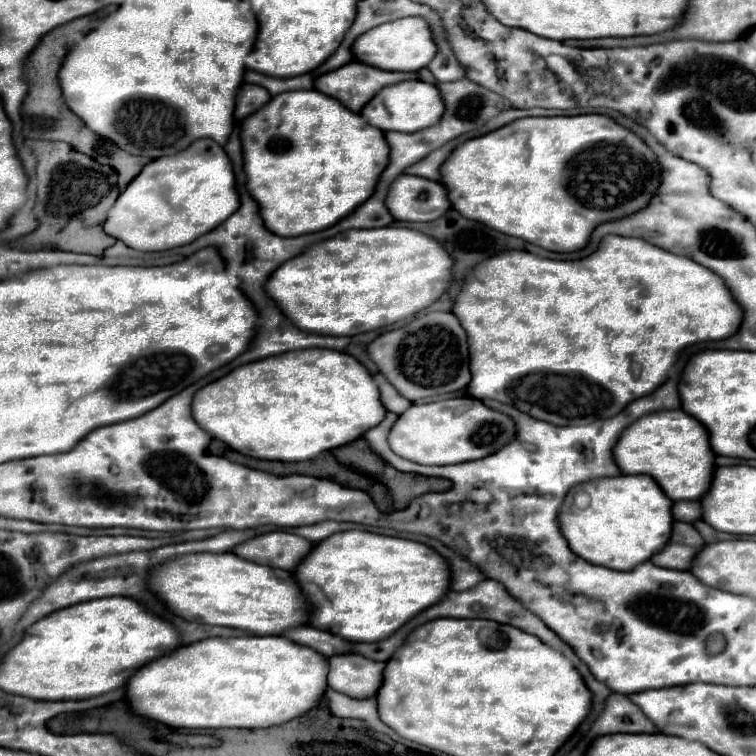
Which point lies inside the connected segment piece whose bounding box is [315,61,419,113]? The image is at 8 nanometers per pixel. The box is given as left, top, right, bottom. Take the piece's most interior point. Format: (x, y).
(357, 83)

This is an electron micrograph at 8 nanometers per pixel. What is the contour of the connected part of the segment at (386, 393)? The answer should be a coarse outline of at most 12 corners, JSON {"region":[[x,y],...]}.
{"region":[[373,375],[381,389],[387,411],[401,415],[411,407],[409,399],[397,395],[397,389],[385,375]]}

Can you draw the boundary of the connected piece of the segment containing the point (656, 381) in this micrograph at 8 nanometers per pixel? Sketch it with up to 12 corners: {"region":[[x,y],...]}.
{"region":[[607,235],[503,251],[453,313],[469,395],[619,415],[743,315],[713,271]]}

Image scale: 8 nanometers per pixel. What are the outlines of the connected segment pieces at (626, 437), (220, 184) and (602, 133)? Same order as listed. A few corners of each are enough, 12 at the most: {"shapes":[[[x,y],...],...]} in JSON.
{"shapes":[[[681,409],[621,433],[623,473],[651,475],[673,501],[709,493],[709,431]],[[213,139],[151,161],[105,233],[137,251],[187,245],[239,207]],[[607,115],[527,117],[441,167],[453,209],[557,253],[661,165]]]}

